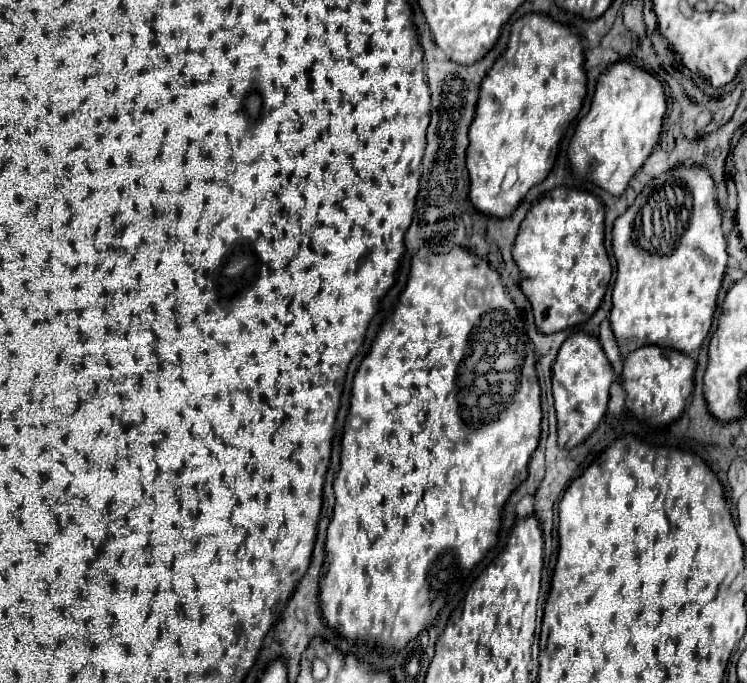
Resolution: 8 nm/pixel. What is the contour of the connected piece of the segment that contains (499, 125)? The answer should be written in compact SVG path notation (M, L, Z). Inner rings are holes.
M530 12L518 18L512 26L506 52L494 62L486 78L482 80L476 120L470 126L468 146L468 174L470 174L470 200L474 208L486 216L506 218L526 192L542 182L554 164L552 148L558 148L566 128L578 116L582 100L586 96L586 72L584 72L584 46L578 34L566 24L558 24L546 14Z

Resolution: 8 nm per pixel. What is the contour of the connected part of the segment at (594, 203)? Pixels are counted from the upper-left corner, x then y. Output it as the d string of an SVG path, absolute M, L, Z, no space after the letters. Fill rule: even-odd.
M558 186L532 204L526 218L522 220L512 254L520 268L520 284L532 304L534 320L540 332L552 334L582 324L600 306L612 276L612 264L604 248L604 214L604 202L594 192Z

